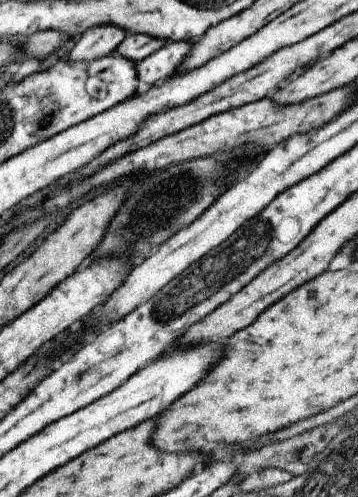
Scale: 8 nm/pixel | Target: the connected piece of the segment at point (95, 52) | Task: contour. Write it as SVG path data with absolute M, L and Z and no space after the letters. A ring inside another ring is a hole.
M99 25L89 28L74 44L69 58L72 61L93 61L114 54L116 47L128 36L130 31L116 25Z

